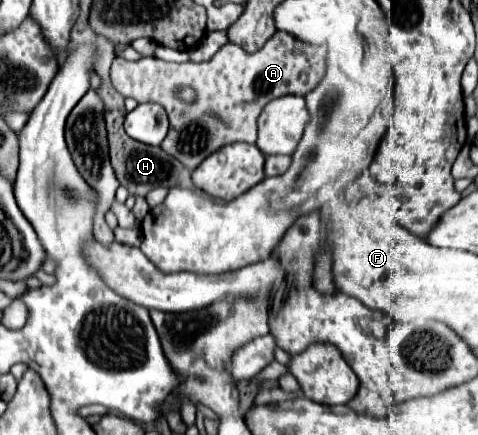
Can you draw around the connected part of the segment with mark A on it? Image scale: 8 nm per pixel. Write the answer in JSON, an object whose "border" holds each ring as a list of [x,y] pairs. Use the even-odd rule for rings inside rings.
{"border":[[[276,32],[260,50],[246,52],[242,46],[224,44],[206,62],[162,62],[156,58],[142,58],[136,62],[114,58],[110,78],[114,88],[136,102],[158,102],[166,108],[170,118],[170,132],[160,144],[164,152],[180,158],[180,162],[194,170],[210,154],[232,142],[256,142],[258,116],[262,108],[284,94],[306,96],[326,74],[324,46],[304,44],[288,32]],[[180,86],[190,86],[196,92],[194,102],[184,102],[178,96]]]}

